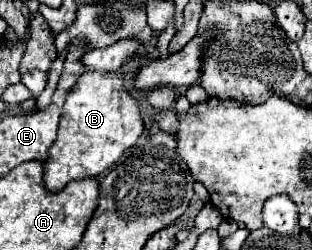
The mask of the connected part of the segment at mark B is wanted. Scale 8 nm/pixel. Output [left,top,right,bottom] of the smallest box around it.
[44,73,142,193]

